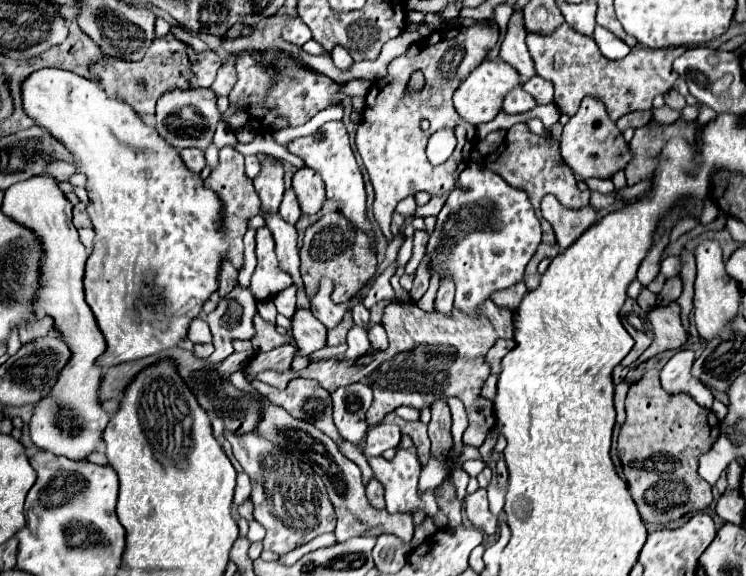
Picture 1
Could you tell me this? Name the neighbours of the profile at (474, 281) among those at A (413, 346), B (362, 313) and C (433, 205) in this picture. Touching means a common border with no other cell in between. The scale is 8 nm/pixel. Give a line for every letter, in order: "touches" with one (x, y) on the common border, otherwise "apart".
A: touches (477, 309)
B: apart
C: touches (442, 206)

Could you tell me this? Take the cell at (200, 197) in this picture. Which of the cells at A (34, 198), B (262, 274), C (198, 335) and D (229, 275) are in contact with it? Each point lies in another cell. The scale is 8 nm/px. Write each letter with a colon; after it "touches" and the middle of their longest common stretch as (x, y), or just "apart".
A: touches (93, 314)
B: apart
C: touches (190, 322)
D: touches (218, 272)

